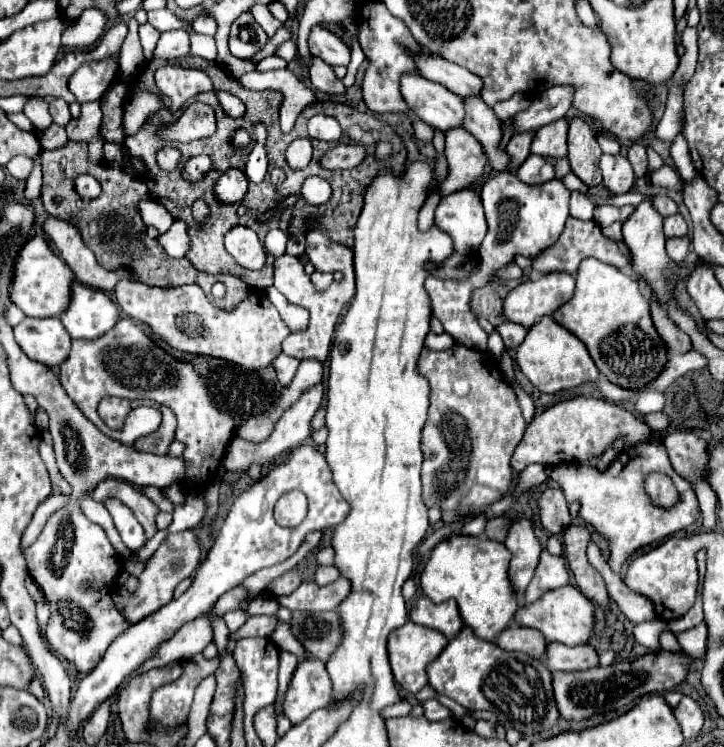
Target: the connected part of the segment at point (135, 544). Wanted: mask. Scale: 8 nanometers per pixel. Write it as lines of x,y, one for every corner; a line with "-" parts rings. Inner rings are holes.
107,498
103,506
109,510
125,546
129,550
139,550
145,544
145,532
143,532
143,526
137,522
133,510
127,508
123,502
119,502
117,498

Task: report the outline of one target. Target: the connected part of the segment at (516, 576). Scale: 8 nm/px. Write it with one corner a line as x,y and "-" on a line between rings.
513,518
507,530
505,546
513,554
511,560
511,582
515,582
515,590
525,592
527,584
531,582
535,568
539,564
539,554
543,546
535,538
533,524
529,518

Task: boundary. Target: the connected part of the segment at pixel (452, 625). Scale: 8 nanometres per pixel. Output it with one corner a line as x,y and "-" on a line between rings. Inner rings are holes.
421,596
413,604
409,618
413,622
443,632
449,640
453,640
463,628
463,620
459,620
459,610
455,606
455,600
445,600
441,604
435,604
427,596

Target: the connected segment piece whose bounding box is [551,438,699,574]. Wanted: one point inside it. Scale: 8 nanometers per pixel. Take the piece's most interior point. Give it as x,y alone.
612,501

